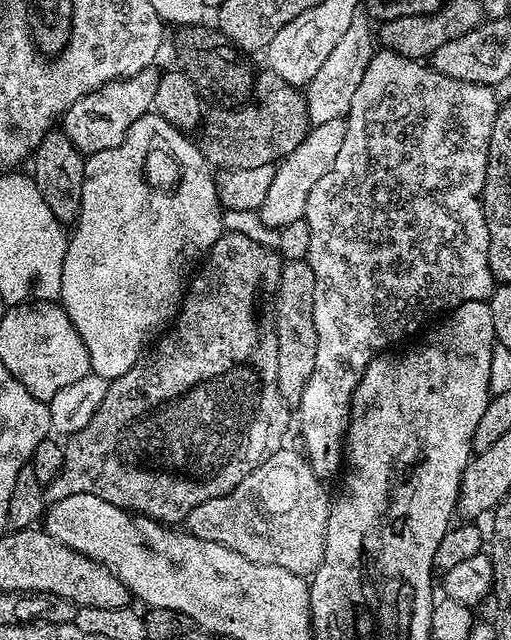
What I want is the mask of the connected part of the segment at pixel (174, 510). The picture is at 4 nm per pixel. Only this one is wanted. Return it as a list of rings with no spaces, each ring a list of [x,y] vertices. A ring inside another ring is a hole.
[[[226,230],[215,241],[215,245],[205,256],[203,262],[196,268],[191,282],[188,284],[185,297],[181,301],[181,310],[171,326],[142,354],[123,377],[112,380],[107,389],[107,397],[103,397],[103,405],[95,409],[95,417],[79,429],[79,433],[68,436],[63,446],[62,469],[47,485],[47,495],[50,500],[71,497],[75,493],[95,493],[95,497],[103,497],[111,505],[121,507],[124,511],[136,513],[149,521],[156,521],[162,525],[177,525],[186,519],[195,509],[195,505],[203,505],[203,501],[211,501],[215,497],[223,497],[247,477],[271,453],[280,451],[286,442],[285,434],[289,431],[291,423],[290,406],[282,398],[277,389],[277,380],[261,368],[257,359],[249,359],[257,351],[257,294],[261,291],[261,282],[265,274],[276,276],[279,271],[279,259],[272,250],[269,251],[261,243],[256,243],[249,235],[240,235],[237,231]]]

